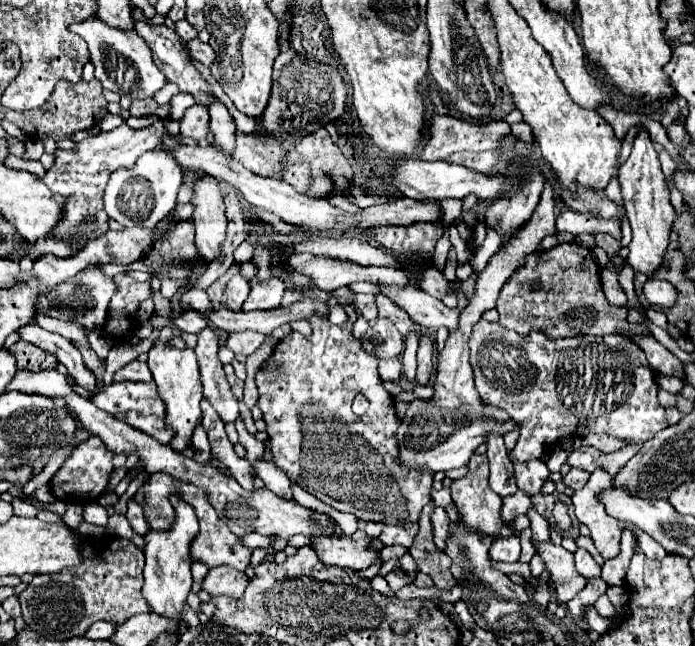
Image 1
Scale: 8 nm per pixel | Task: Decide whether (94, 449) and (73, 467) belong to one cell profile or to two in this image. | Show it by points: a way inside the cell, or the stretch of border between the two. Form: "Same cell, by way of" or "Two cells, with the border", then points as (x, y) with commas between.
Same cell, by way of (81, 454)

